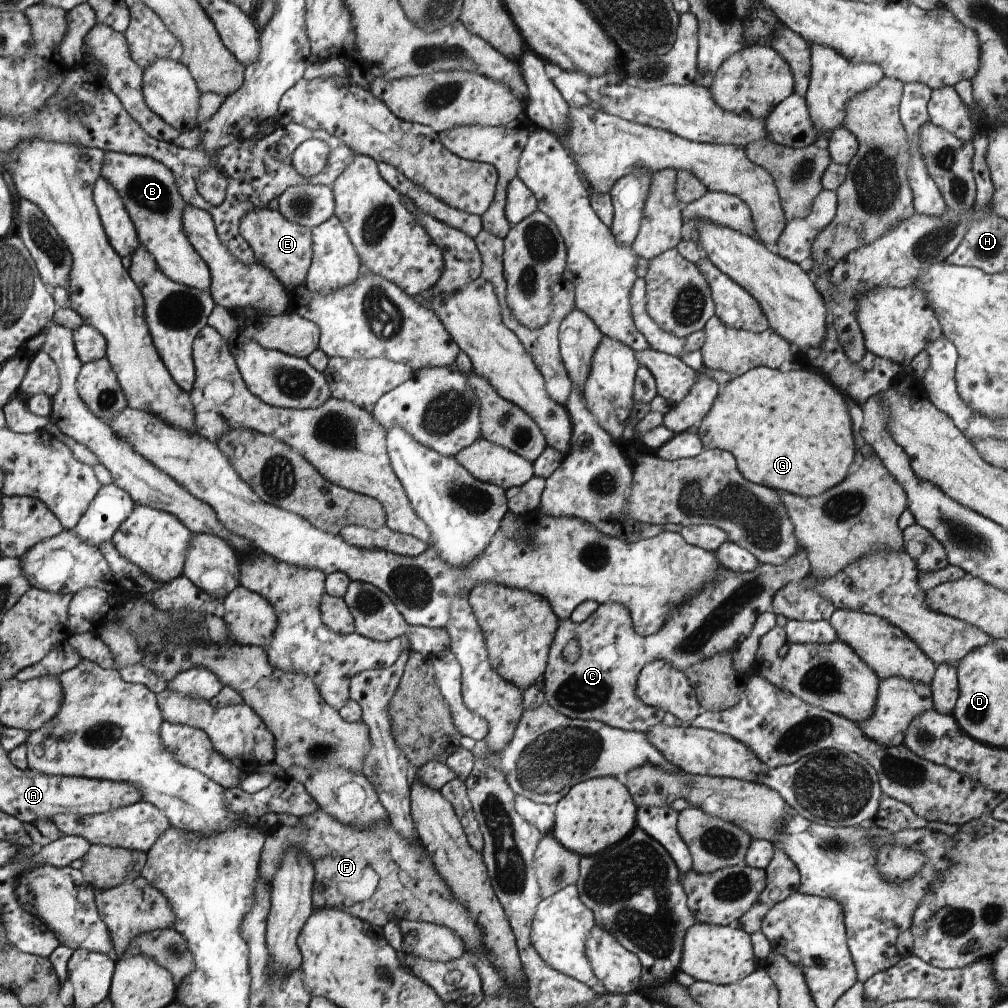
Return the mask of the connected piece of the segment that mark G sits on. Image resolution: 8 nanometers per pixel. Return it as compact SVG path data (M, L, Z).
M760 365L725 384L709 414L698 425L698 436L706 451L720 449L731 452L746 480L781 493L813 497L835 487L848 476L848 468L856 454L852 410L853 405L845 400L842 392L819 374L803 369L782 372Z

